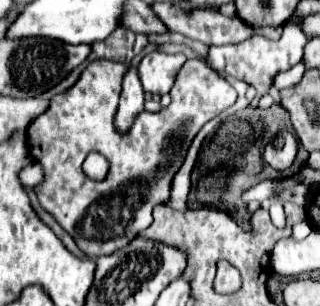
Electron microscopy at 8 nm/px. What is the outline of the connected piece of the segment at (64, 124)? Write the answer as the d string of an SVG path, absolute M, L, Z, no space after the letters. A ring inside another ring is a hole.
M198 58L186 60L170 90L170 98L172 98L170 106L158 114L142 112L136 118L132 130L120 136L114 130L114 112L118 108L122 80L128 69L129 66L112 60L90 62L80 74L78 82L70 86L66 92L50 98L48 110L40 114L26 128L28 152L32 160L44 168L42 182L32 190L40 206L56 218L56 222L74 238L78 248L90 258L106 256L112 254L114 250L128 246L138 236L140 230L146 230L150 226L152 208L170 198L172 176L180 168L192 138L208 120L212 120L214 116L218 116L222 110L226 110L236 102L236 90L228 84L228 80L222 74L212 70L204 60ZM90 152L98 152L108 160L110 170L104 180L92 180L84 174L82 162Z

